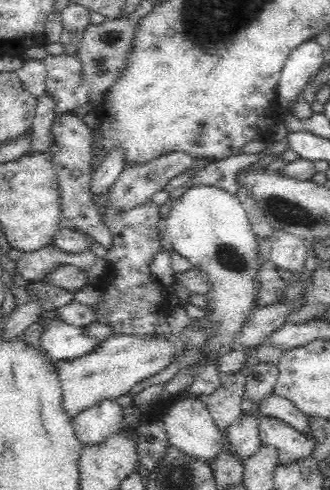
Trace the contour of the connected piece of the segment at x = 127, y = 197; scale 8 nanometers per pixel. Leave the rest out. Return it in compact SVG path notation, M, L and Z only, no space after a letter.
M176 150L160 152L150 160L130 160L125 164L122 174L116 179L111 189L114 203L117 206L132 207L139 203L148 202L158 190L163 190L166 184L180 173L188 171L193 165L194 157Z

